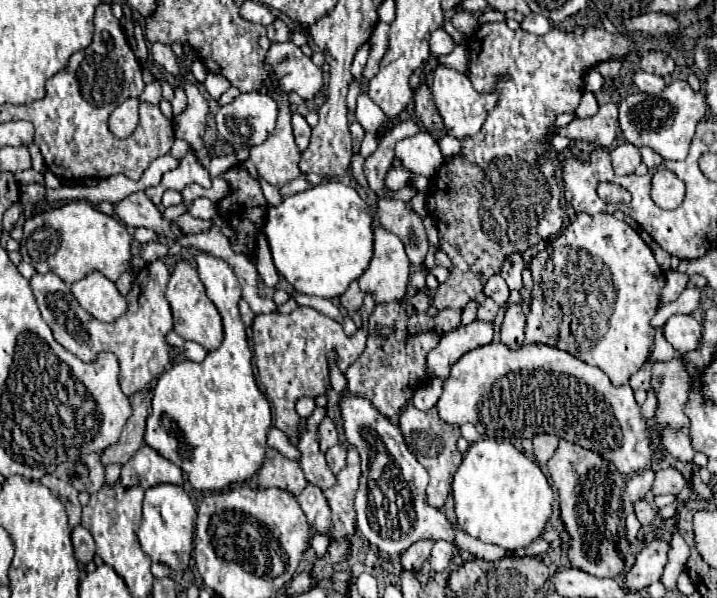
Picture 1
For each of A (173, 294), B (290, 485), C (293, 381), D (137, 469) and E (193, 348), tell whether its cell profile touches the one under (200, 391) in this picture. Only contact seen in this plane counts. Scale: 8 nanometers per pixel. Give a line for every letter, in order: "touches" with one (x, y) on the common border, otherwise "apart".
A: touches (210, 301)
B: touches (263, 460)
C: touches (260, 384)
D: touches (165, 457)
E: touches (196, 361)

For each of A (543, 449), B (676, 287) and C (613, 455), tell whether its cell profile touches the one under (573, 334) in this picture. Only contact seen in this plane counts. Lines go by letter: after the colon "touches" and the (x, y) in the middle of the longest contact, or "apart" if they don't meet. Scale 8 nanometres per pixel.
A: apart
B: touches (661, 290)
C: touches (580, 359)

